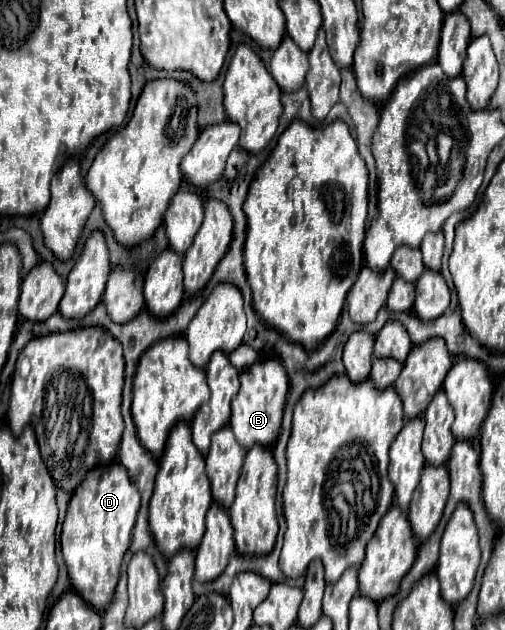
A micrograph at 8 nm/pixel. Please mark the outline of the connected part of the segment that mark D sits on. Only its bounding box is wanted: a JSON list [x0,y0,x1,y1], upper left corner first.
[60,462,140,610]

